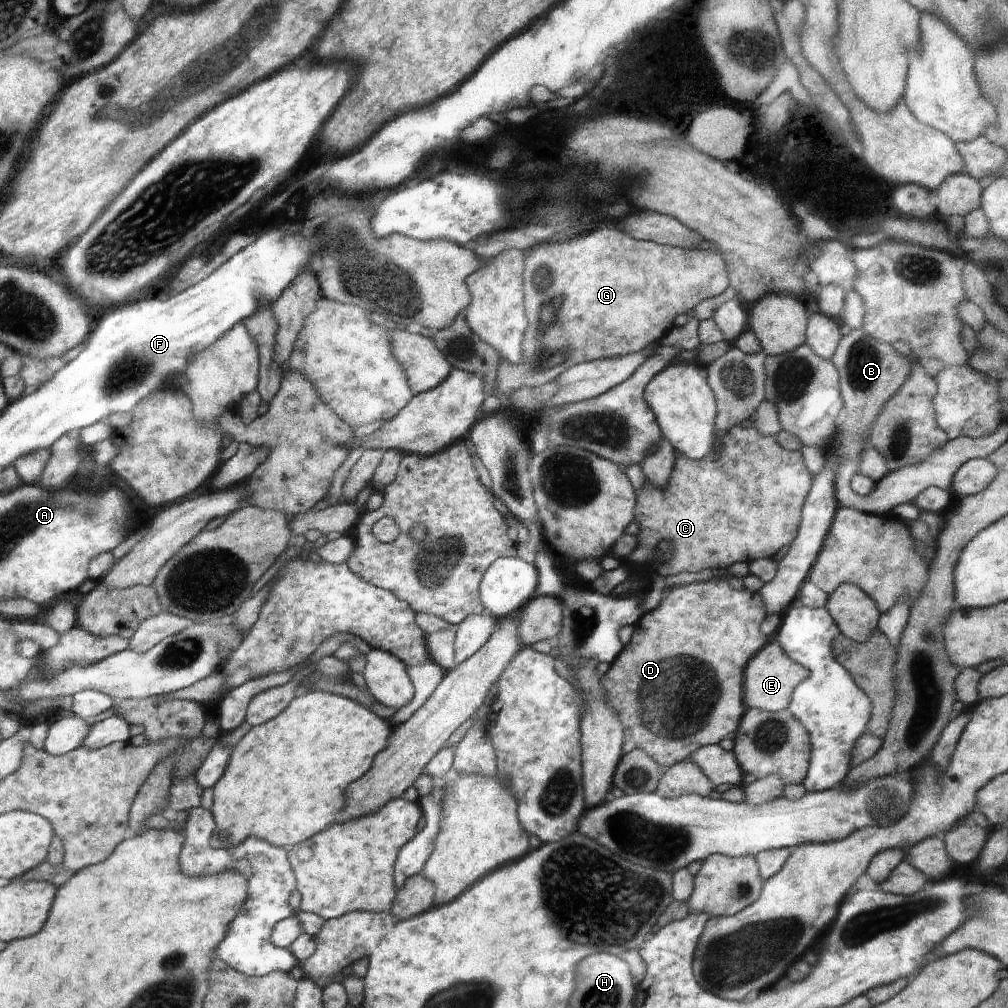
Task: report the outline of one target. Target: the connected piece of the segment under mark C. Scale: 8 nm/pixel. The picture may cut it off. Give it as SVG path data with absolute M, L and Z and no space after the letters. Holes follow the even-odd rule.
M738 425L722 439L722 449L716 459L713 453L702 460L693 460L686 458L686 454L674 452L674 466L666 484L654 486L654 482L646 480L638 490L637 517L634 518L639 524L638 546L628 556L628 563L642 566L652 558L659 558L653 569L664 577L680 572L700 572L704 568L728 568L734 562L772 559L778 548L796 538L802 506L812 484L801 450L789 451L781 446L776 435L761 434L755 426L744 428ZM663 542L670 544L666 558L662 558Z

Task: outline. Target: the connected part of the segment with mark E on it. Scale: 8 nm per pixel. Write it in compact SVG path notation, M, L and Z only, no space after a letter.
M770 642L760 654L754 657L746 669L745 676L745 703L750 708L758 710L781 711L789 708L796 689L806 678L810 676L810 671L801 663L794 662L779 642Z

